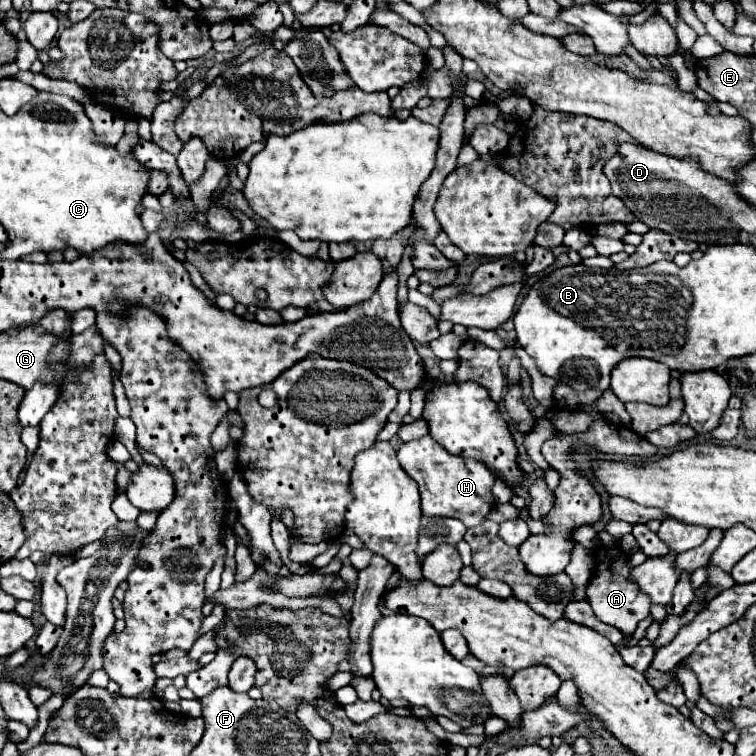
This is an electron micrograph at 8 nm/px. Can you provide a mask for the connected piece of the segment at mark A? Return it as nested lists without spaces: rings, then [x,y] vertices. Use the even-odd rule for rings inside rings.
[[[601,545],[597,549],[597,571],[587,587],[587,601],[599,621],[621,629],[623,635],[633,635],[639,621],[649,615],[651,605],[647,593],[641,593],[639,585],[633,579],[629,579],[629,575],[631,567],[627,553],[623,553],[619,547],[607,547],[607,545]]]

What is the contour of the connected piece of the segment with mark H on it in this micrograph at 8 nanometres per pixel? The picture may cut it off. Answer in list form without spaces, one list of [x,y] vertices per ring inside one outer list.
[[[425,435],[417,441],[403,443],[397,451],[401,467],[411,479],[419,485],[421,495],[421,513],[425,517],[455,517],[465,523],[465,527],[479,525],[489,511],[493,509],[491,487],[495,483],[493,473],[485,469],[479,461],[465,461],[445,451],[431,435]]]

